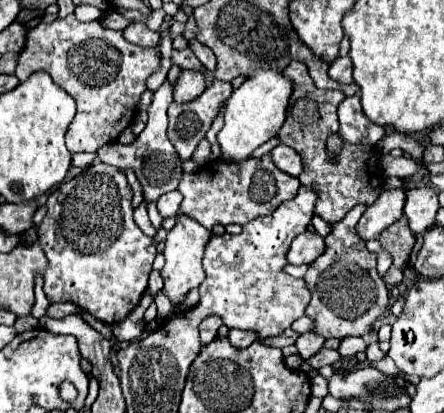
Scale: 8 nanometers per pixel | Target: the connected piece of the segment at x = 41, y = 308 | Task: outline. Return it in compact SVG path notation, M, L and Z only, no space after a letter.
M36 274L35 278L35 302L34 302L34 308L32 308L32 316L34 318L42 318L44 314L46 314L46 310L48 310L48 306L52 304L50 300L48 300L48 296L44 296L44 290L42 290L42 274Z

